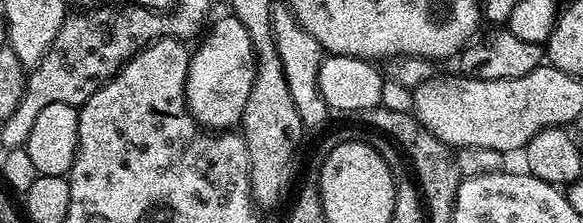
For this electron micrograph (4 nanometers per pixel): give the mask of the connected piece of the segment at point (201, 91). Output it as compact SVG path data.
M225 16L214 22L199 39L200 47L191 51L184 99L201 126L213 132L224 132L235 127L244 114L246 96L250 96L256 75L256 53L246 28L242 28L237 18Z

